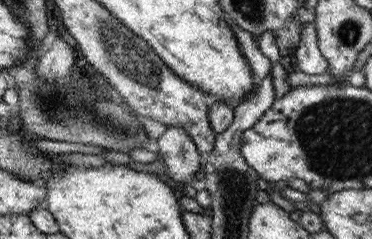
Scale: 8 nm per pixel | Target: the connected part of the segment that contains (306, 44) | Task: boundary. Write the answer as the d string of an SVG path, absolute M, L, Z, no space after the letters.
M314 22L305 23L304 36L301 37L299 48L293 53L296 58L298 71L303 71L307 75L319 75L319 73L329 73L327 59L323 57L316 33Z

